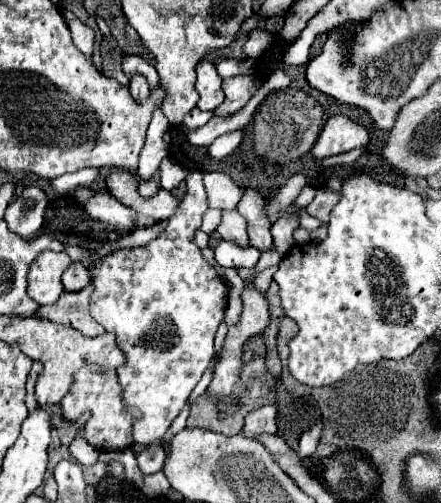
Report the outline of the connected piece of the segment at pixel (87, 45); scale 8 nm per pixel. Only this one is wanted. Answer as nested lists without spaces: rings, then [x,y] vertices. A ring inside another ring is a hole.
[[[70,21],[70,23],[68,23],[68,29],[70,29],[70,33],[72,33],[74,45],[76,45],[82,53],[86,53],[88,59],[92,59],[94,31],[92,31],[88,25],[84,25],[82,21]]]

